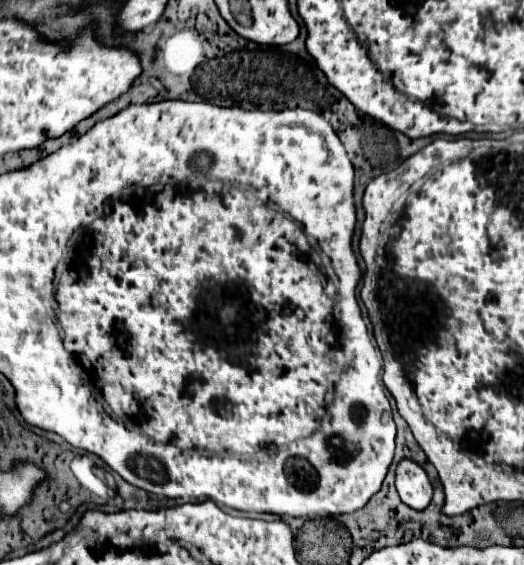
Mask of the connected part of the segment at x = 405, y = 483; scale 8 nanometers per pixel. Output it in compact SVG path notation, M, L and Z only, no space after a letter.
M407 457L397 463L395 485L401 501L413 509L425 509L433 497L433 485L427 477L427 471Z

